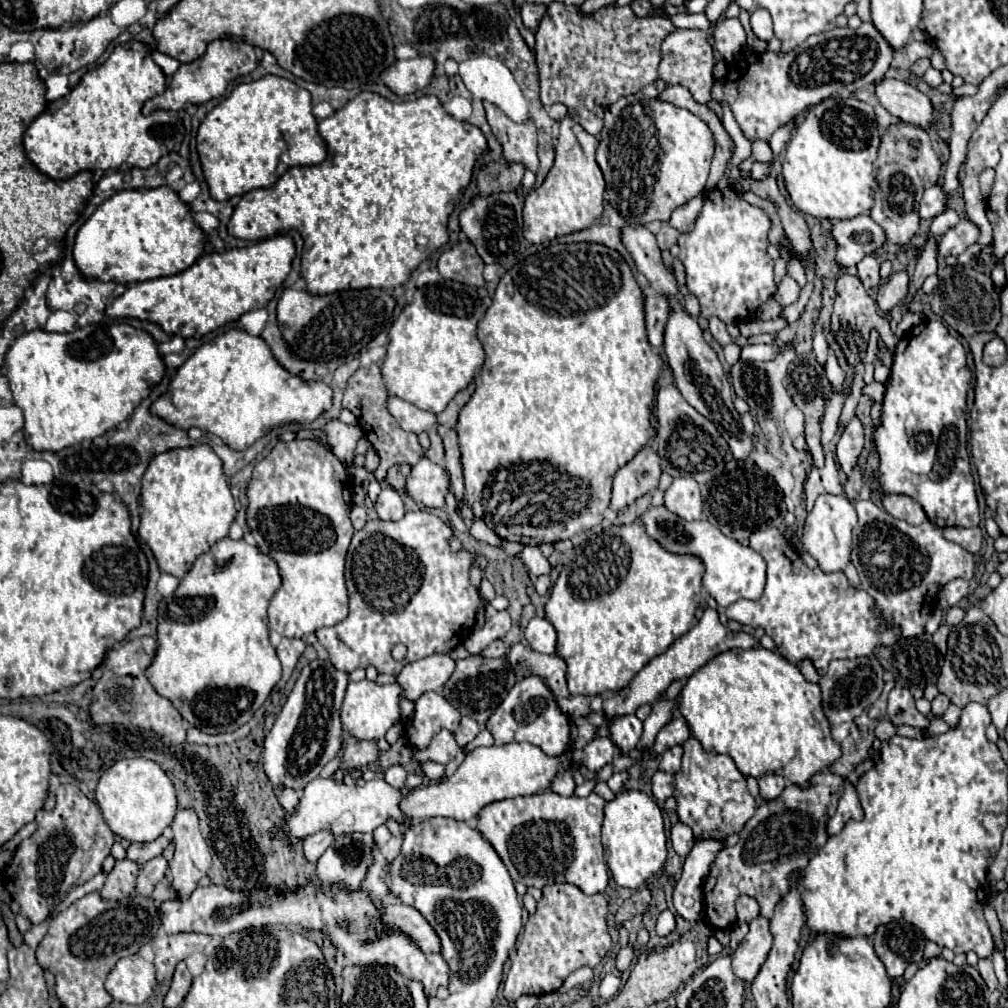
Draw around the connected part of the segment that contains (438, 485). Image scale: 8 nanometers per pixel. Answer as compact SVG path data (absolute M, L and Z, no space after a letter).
M420 459L406 477L406 493L424 507L444 509L446 491L448 491L446 471L428 459Z

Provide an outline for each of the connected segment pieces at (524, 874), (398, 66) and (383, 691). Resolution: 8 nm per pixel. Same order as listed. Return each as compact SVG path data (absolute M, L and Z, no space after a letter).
M554 791L502 799L478 813L478 829L506 863L514 881L538 889L550 883L572 883L586 895L596 895L608 885L608 865L600 843L604 803L596 793L580 799L576 795L562 797Z
M418 55L414 59L396 59L390 67L380 73L382 83L394 95L408 95L430 85L434 77L434 63L426 55Z
M358 681L348 683L344 703L340 709L342 715L342 727L346 733L350 733L356 739L380 739L386 735L386 731L400 721L400 685L376 685L372 681Z

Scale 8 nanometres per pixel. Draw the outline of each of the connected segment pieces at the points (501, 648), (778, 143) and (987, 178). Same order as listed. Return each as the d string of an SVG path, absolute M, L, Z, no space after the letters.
M498 639L498 641L490 643L490 645L488 645L480 655L482 655L482 657L504 657L506 651L508 651L508 647Z
M792 119L790 123L786 123L784 127L780 127L780 129L772 135L772 139L770 139L770 147L772 147L774 159L782 155L782 151L784 151L784 147L786 147L786 143L788 143L788 141L790 141L790 137L792 137L794 127L796 127L796 123L794 123L794 119Z
M984 169L984 171L980 173L980 189L982 189L982 197L988 197L988 195L990 195L992 183L994 183L994 169Z

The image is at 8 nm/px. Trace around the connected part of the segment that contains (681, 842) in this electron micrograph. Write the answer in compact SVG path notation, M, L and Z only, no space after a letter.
M676 823L672 829L670 829L670 841L672 841L672 847L674 851L684 859L688 855L688 851L692 849L694 845L694 833L688 825L684 823Z

